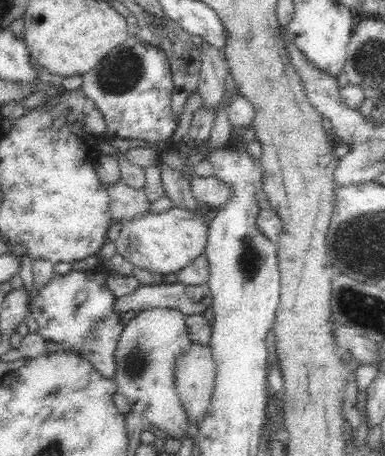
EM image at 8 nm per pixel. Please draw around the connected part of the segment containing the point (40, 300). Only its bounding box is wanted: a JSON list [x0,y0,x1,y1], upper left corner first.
[30,272,123,379]

